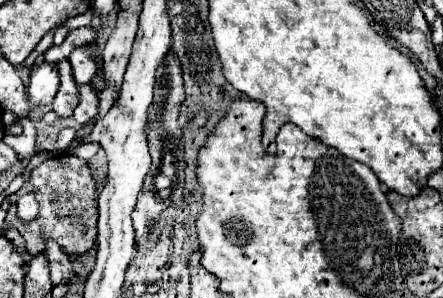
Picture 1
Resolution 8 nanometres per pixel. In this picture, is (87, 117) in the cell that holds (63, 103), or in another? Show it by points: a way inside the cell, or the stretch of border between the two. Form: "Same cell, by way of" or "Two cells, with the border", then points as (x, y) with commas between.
Two cells, with the border (73, 116), (76, 106), (78, 106), (78, 104), (80, 103), (78, 88), (79, 85)

